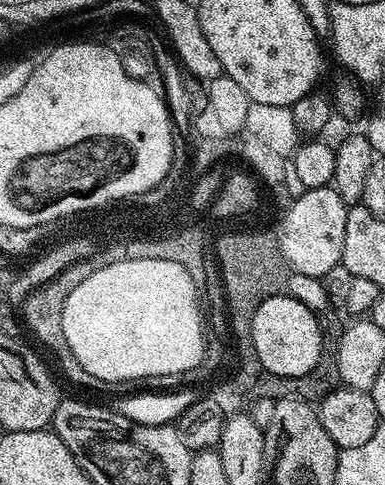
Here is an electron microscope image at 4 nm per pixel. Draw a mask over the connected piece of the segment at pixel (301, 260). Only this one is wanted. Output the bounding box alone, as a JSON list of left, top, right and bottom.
[276,186,348,279]

